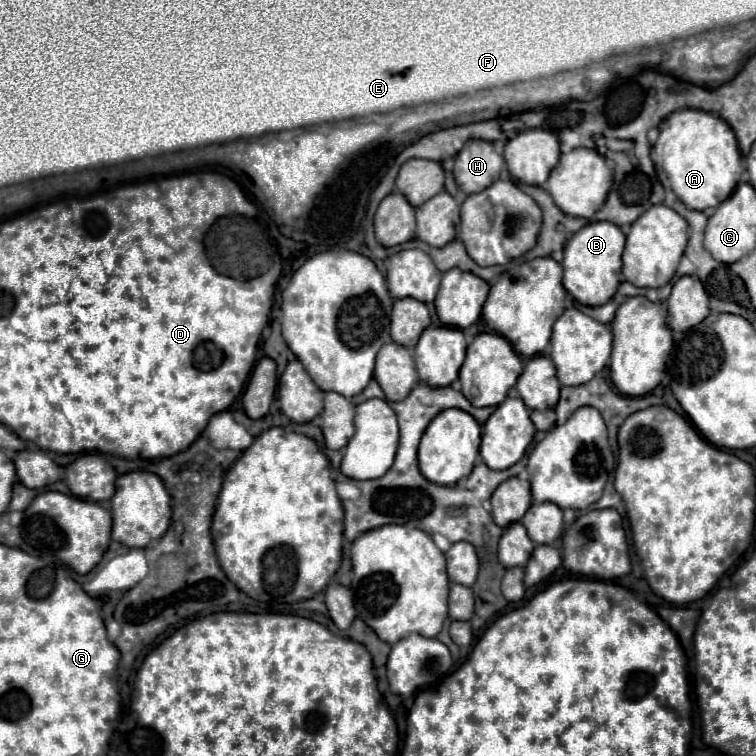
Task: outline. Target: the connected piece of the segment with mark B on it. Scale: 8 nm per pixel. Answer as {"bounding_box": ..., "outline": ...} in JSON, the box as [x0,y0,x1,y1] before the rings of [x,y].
{"bounding_box":[564,221,626,307],"outline":[[[592,221],[584,225],[580,231],[564,247],[564,287],[568,293],[582,305],[596,307],[604,305],[612,299],[614,291],[622,281],[622,251],[626,245],[626,237],[620,227],[606,221]]]}

